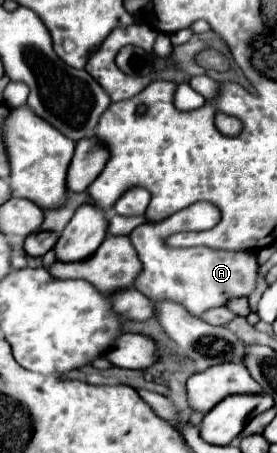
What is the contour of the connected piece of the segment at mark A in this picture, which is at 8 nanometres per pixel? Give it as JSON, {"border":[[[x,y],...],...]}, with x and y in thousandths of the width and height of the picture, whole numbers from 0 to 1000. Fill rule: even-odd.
{"border":[[[718,446],[697,450],[567,494],[516,494],[502,503],[487,503],[466,525],[495,552],[495,565],[509,574],[509,600],[487,614],[487,636],[523,649],[538,662],[625,662],[625,667],[653,667],[697,698],[726,698],[733,689],[762,684],[762,680],[791,680],[812,675],[827,662],[841,658],[892,658],[913,640],[921,640],[921,623],[928,623],[928,605],[935,605],[935,578],[928,578],[928,561],[921,556],[819,556],[819,552],[769,552],[769,547],[617,547],[596,539],[596,525],[610,525],[617,517],[661,512],[661,503],[762,503],[798,486],[798,468],[783,455],[755,450],[755,446]]]}

